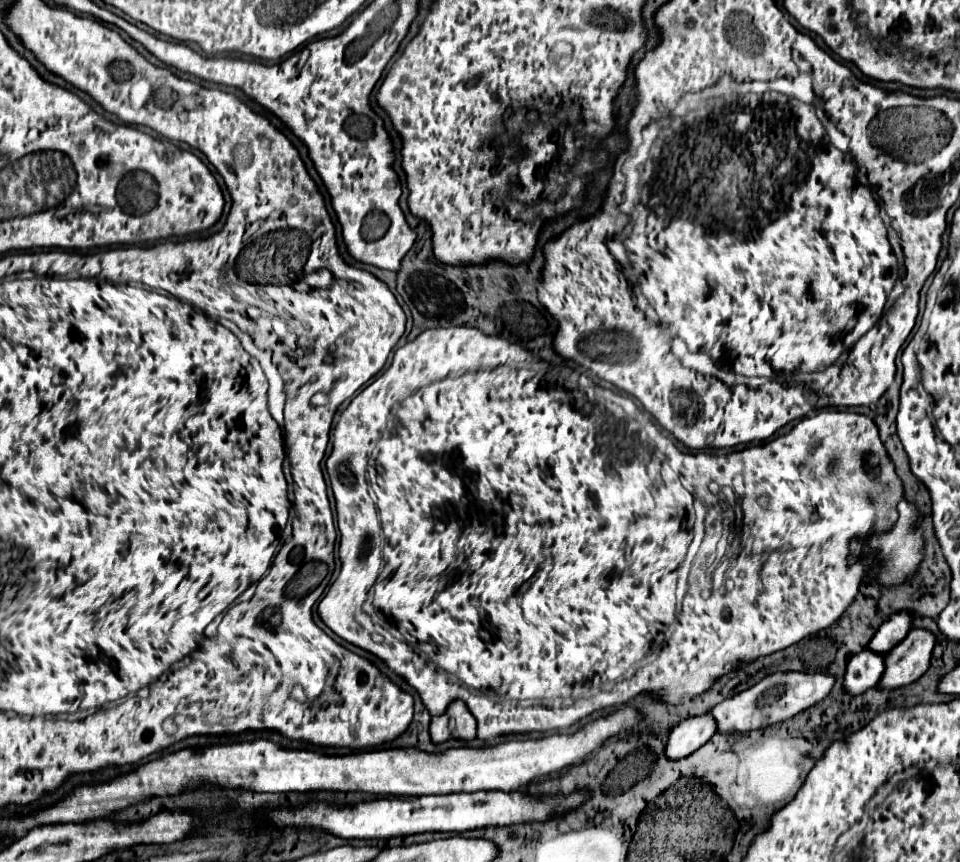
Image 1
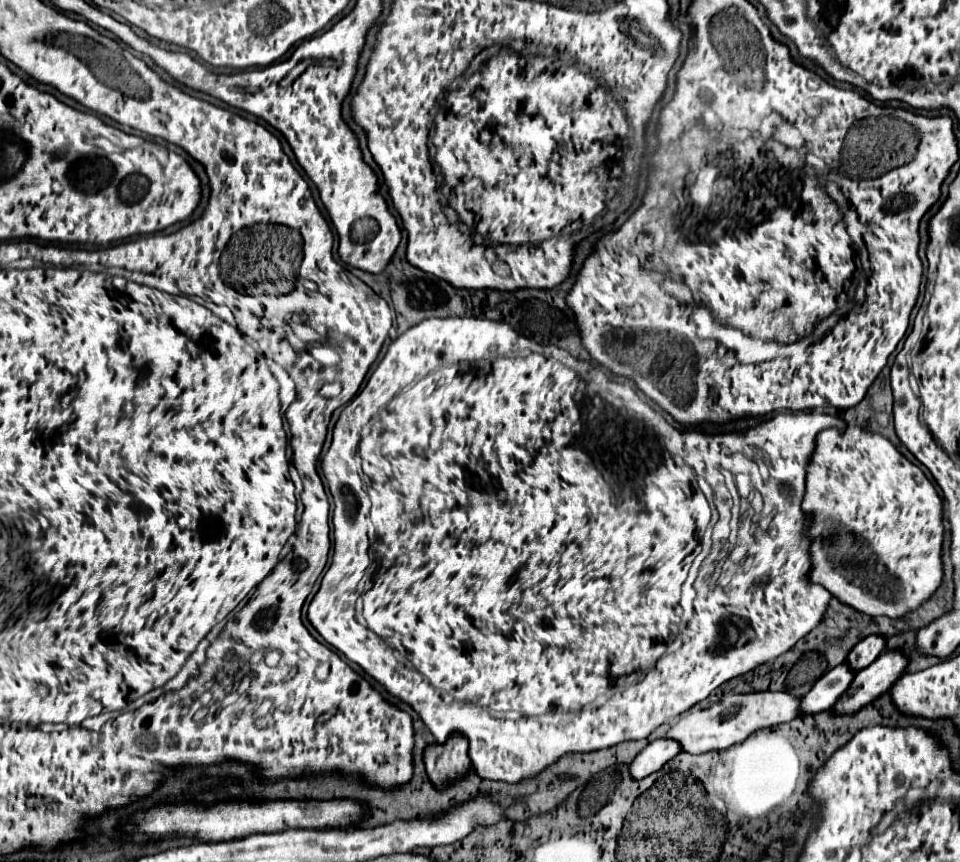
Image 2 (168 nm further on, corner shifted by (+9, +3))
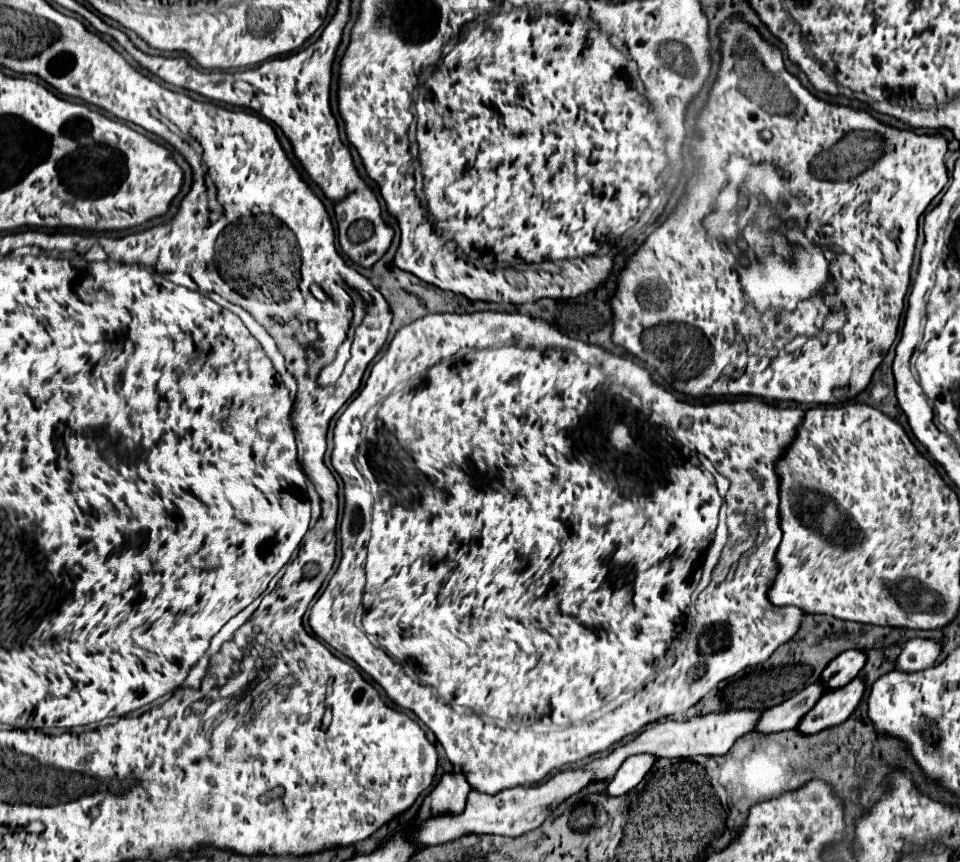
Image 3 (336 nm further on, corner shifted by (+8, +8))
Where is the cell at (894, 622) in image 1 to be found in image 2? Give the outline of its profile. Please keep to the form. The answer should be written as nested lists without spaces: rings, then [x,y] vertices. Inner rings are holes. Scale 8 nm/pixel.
[[[870,635],[866,639],[862,639],[846,657],[846,665],[850,665],[850,669],[854,669],[854,673],[858,673],[860,669],[868,667],[874,659],[880,657],[880,653],[884,651],[884,637],[880,635]]]

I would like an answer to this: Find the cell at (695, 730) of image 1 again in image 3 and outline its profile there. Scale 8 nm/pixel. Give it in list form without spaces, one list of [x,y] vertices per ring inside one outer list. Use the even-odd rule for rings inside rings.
[[[653,754],[629,756],[621,764],[621,768],[617,770],[615,778],[609,782],[607,794],[611,794],[611,796],[627,794],[631,788],[635,788],[647,776],[647,772],[653,768],[653,764],[655,764],[655,756]]]

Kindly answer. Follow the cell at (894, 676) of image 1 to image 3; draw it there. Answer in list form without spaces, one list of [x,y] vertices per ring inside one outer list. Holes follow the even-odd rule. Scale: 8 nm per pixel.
[[[859,674],[849,684],[829,690],[821,696],[821,700],[815,704],[815,708],[799,722],[799,730],[807,734],[821,732],[821,728],[829,728],[835,724],[845,722],[859,706],[865,694],[865,676]]]

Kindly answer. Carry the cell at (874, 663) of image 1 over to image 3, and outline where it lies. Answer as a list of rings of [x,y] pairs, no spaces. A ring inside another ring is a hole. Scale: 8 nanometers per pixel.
[[[817,680],[815,684],[807,686],[799,694],[791,696],[789,700],[769,708],[761,720],[759,720],[759,732],[779,732],[779,730],[791,730],[803,720],[803,716],[815,706],[815,702],[827,692],[823,680]]]

